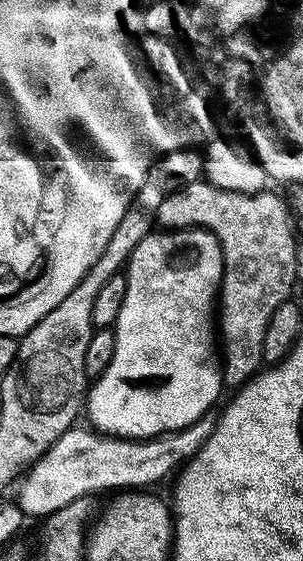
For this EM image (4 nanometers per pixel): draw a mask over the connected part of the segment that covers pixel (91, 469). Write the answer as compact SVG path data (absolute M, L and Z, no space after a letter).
M205 415L177 433L164 433L147 441L109 437L88 427L70 428L23 474L19 482L20 510L25 518L43 519L66 507L66 503L74 503L74 499L79 497L92 497L107 489L140 491L145 487L154 487L150 485L158 484L163 477L171 478L185 461L199 451L202 443L206 443L211 435L213 424L213 418Z

